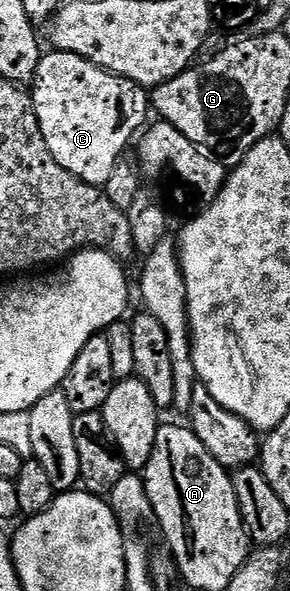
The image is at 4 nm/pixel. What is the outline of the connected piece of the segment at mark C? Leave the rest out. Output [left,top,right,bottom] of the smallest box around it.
[31,50,149,186]

